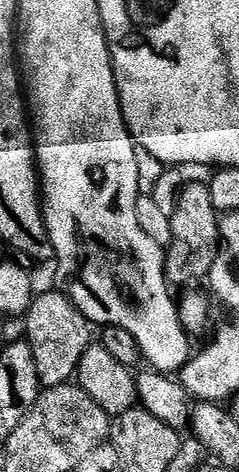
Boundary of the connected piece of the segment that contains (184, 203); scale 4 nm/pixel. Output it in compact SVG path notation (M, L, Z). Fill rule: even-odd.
M186 181L181 187L180 193L177 196L177 204L173 213L168 215L169 232L167 235L167 243L169 242L169 250L164 251L165 259L165 281L170 287L189 286L185 288L193 288L196 282L204 283L208 279L209 273L212 270L212 264L216 259L218 251L218 221L219 215L217 210L211 204L211 196L209 195L209 187L204 181L191 182Z

